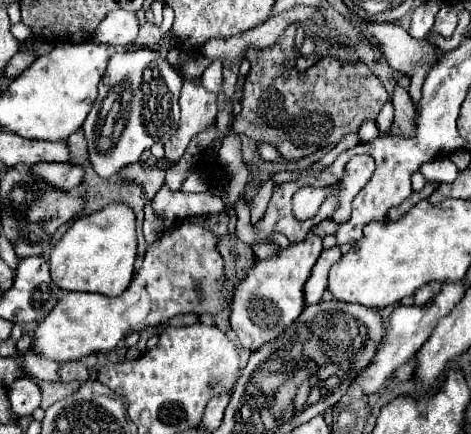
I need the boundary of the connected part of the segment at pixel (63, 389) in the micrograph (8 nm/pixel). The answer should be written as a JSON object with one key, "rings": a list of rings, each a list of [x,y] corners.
{"rings":[[[71,381],[71,383],[41,383],[41,393],[43,393],[43,401],[41,401],[41,409],[51,407],[55,401],[71,395],[75,389],[79,389],[83,383],[81,381]]]}

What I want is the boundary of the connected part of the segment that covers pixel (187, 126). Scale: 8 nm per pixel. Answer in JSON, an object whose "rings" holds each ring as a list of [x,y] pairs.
{"rings":[[[171,49],[165,59],[179,71],[179,75],[183,79],[183,87],[181,87],[181,95],[179,95],[179,105],[181,105],[179,129],[165,143],[165,157],[169,161],[177,161],[185,153],[191,137],[215,123],[215,117],[217,117],[217,95],[207,91],[203,87],[201,79],[197,79],[197,81],[187,79],[187,75],[183,71],[183,65],[187,61],[187,53],[185,51]]]}

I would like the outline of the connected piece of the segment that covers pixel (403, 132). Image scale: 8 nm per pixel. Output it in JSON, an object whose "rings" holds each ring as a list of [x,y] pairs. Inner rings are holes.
{"rings":[[[395,87],[391,103],[395,107],[395,125],[391,127],[391,133],[399,137],[413,137],[417,111],[409,99],[409,93],[403,87]]]}

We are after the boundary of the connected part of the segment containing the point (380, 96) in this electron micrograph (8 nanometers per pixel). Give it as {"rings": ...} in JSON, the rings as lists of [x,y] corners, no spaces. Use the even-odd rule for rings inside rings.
{"rings":[[[297,25],[285,27],[285,35],[281,35],[281,41],[273,43],[267,49],[247,49],[245,55],[251,63],[251,73],[245,81],[243,97],[241,97],[241,113],[233,115],[233,131],[241,135],[249,135],[255,141],[271,143],[279,149],[279,153],[285,159],[301,159],[305,155],[311,155],[319,149],[331,147],[339,143],[339,139],[361,127],[363,121],[375,121],[381,107],[387,103],[387,91],[383,83],[371,73],[371,69],[365,63],[347,63],[339,65],[337,59],[327,57],[325,75],[297,75],[295,65],[295,53],[293,53],[293,39],[295,39]]]}

